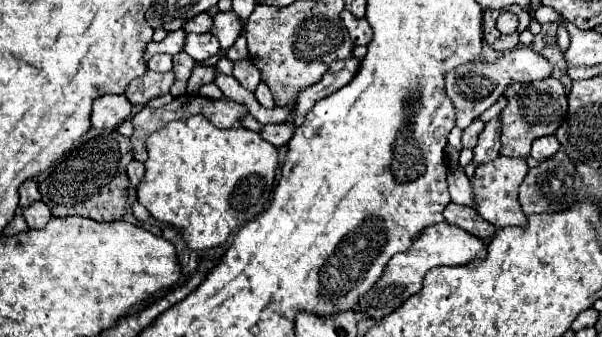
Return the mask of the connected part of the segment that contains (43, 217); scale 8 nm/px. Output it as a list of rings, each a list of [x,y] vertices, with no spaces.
[[[36,201],[28,207],[24,207],[22,215],[24,215],[30,229],[42,229],[52,219],[52,213],[48,211],[48,207],[42,201]]]

